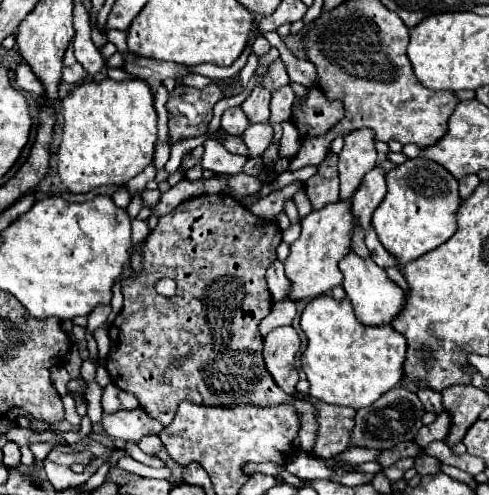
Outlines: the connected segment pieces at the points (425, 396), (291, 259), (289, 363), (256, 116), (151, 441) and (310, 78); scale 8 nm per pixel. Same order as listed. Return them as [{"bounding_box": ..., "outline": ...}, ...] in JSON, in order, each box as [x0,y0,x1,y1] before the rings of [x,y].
[{"bounding_box":[418,387,442,413],"outline":[[[418,387],[418,397],[422,399],[424,403],[424,409],[426,411],[434,411],[434,413],[442,413],[442,397],[438,391],[430,391],[428,387]]]},{"bounding_box":[284,201,358,301],"outline":[[[336,201],[320,211],[312,211],[302,219],[302,233],[290,245],[290,255],[284,261],[286,277],[292,281],[290,299],[300,301],[306,297],[318,297],[330,293],[332,287],[342,283],[342,271],[338,269],[338,261],[352,251],[352,231],[358,227],[352,213],[352,201]]]},{"bounding_box":[264,327,300,395],"outline":[[[276,327],[264,337],[264,361],[274,381],[288,395],[298,393],[298,371],[294,367],[296,353],[300,349],[300,337],[294,327]]]},{"bounding_box":[242,83,272,123],"outline":[[[256,83],[250,97],[242,103],[244,113],[248,115],[248,119],[252,123],[266,123],[268,121],[268,117],[270,117],[270,99],[272,99],[272,93],[262,83]]]},{"bounding_box":[138,435,162,457],"outline":[[[150,435],[150,437],[144,437],[144,439],[138,443],[138,447],[140,447],[146,455],[154,457],[154,455],[162,449],[162,441],[160,441],[156,435]]]},{"bounding_box":[280,47,316,87],"outline":[[[288,47],[280,49],[280,59],[286,65],[290,81],[296,81],[304,87],[316,87],[316,67],[310,61],[298,59]]]}]

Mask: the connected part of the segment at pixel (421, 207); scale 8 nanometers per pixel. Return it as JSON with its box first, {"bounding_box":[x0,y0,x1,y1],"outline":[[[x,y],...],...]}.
{"bounding_box":[372,157,462,271],"outline":[[[426,157],[408,159],[406,163],[394,167],[386,175],[388,193],[378,205],[372,217],[372,227],[378,233],[380,243],[398,261],[398,271],[412,259],[440,247],[456,231],[456,211],[462,203],[458,193],[458,181],[442,169],[436,161]]]}

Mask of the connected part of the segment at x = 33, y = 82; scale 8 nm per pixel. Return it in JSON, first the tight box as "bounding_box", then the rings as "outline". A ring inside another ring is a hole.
{"bounding_box":[16,63,44,93],"outline":[[[20,63],[16,67],[16,85],[24,91],[30,91],[30,93],[36,93],[36,91],[44,91],[42,89],[42,83],[34,77],[32,69],[26,65],[26,63]]]}

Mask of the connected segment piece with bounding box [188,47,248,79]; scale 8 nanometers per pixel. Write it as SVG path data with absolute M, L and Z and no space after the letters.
M248 47L244 49L244 53L228 67L220 67L210 63L188 67L188 70L193 74L204 75L211 79L226 79L236 75L247 63Z

